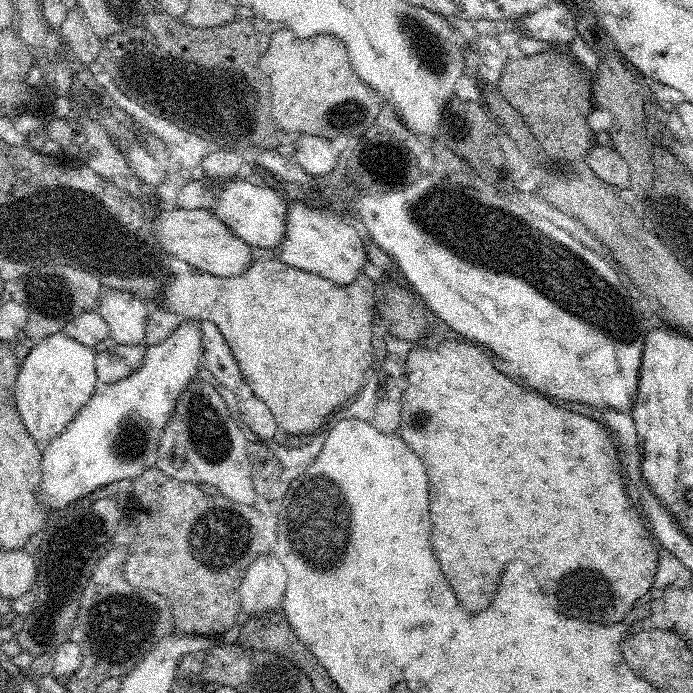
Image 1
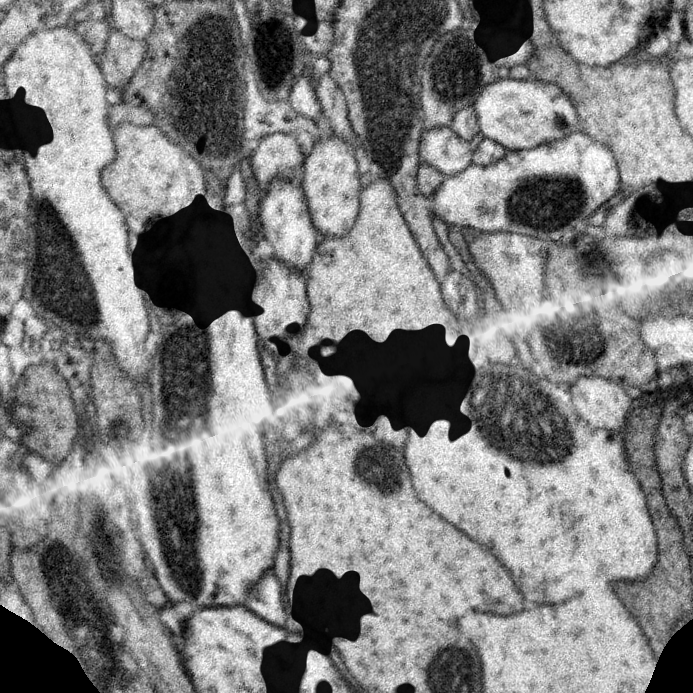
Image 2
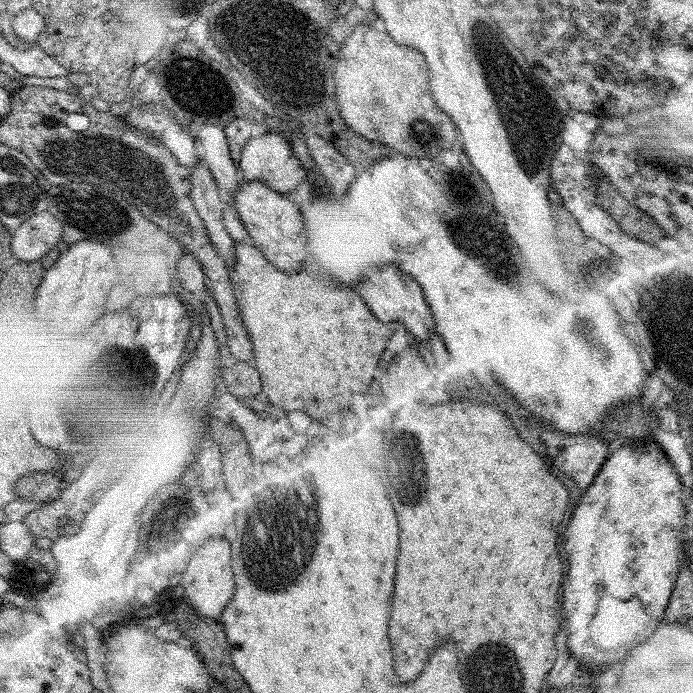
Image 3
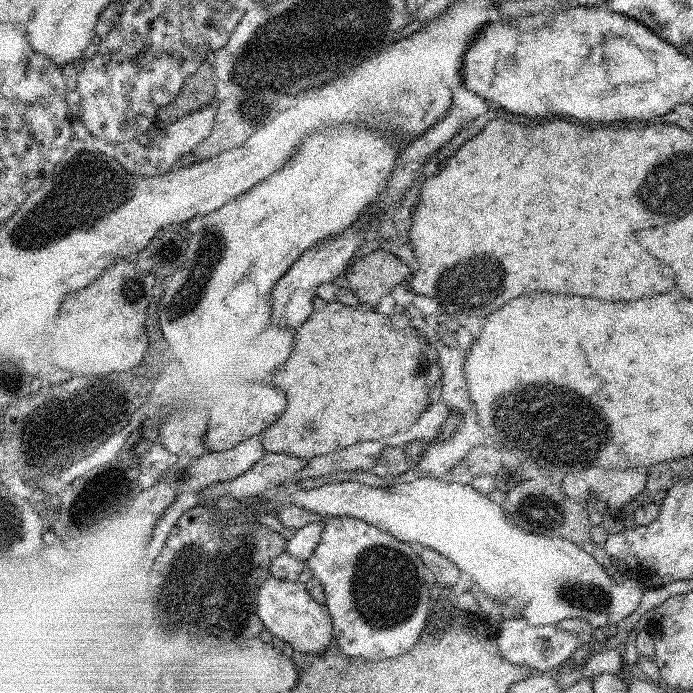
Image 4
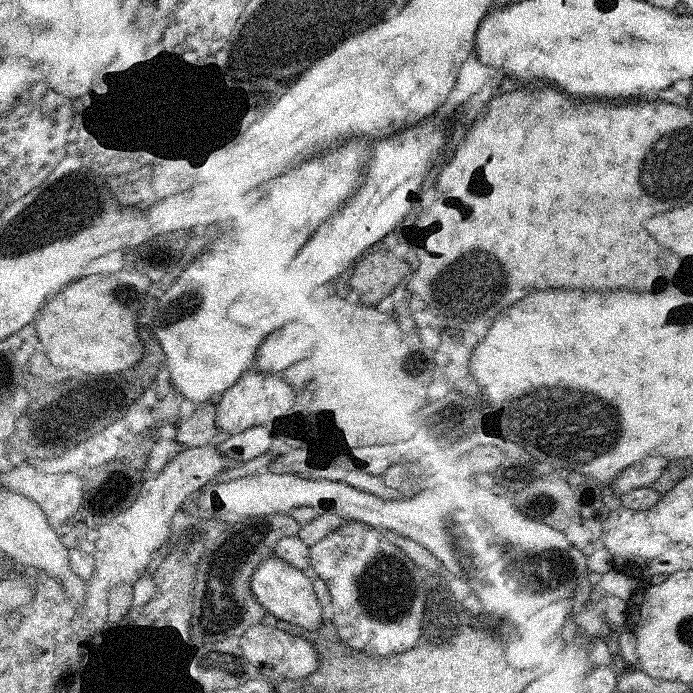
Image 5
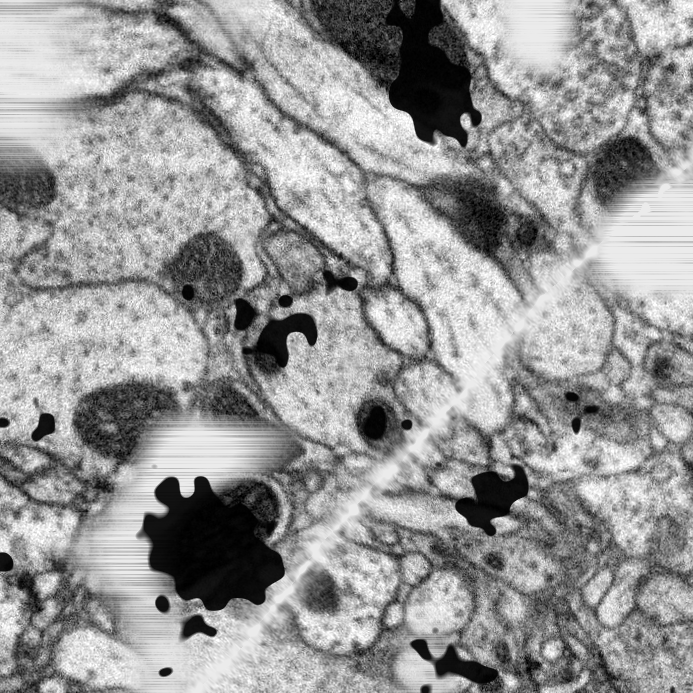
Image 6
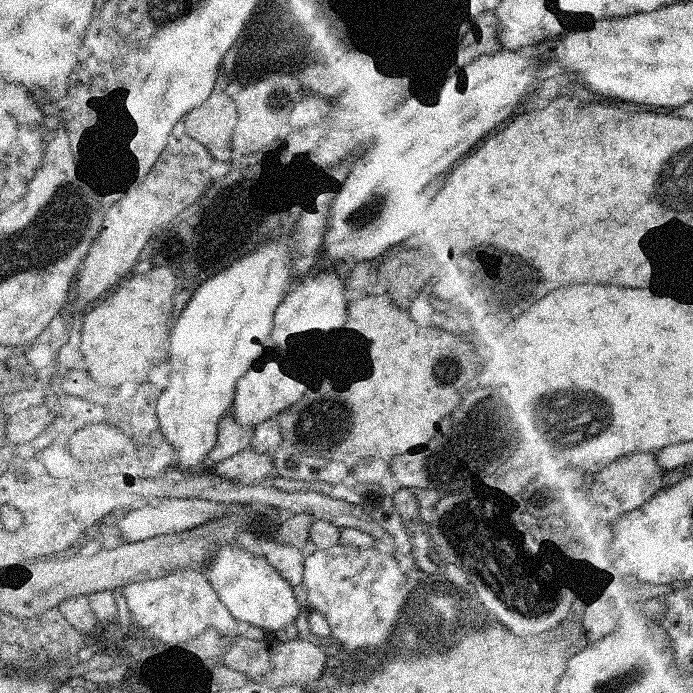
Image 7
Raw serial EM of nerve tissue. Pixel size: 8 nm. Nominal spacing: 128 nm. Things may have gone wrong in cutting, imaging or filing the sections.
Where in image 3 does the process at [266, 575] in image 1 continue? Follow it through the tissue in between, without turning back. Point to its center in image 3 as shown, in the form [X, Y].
[208, 579]

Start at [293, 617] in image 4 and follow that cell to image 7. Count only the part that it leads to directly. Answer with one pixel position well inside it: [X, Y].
[251, 588]

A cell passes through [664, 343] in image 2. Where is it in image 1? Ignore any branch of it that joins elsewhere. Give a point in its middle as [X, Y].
[143, 688]

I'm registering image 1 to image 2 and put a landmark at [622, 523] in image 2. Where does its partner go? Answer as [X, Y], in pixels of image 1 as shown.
[354, 670]

